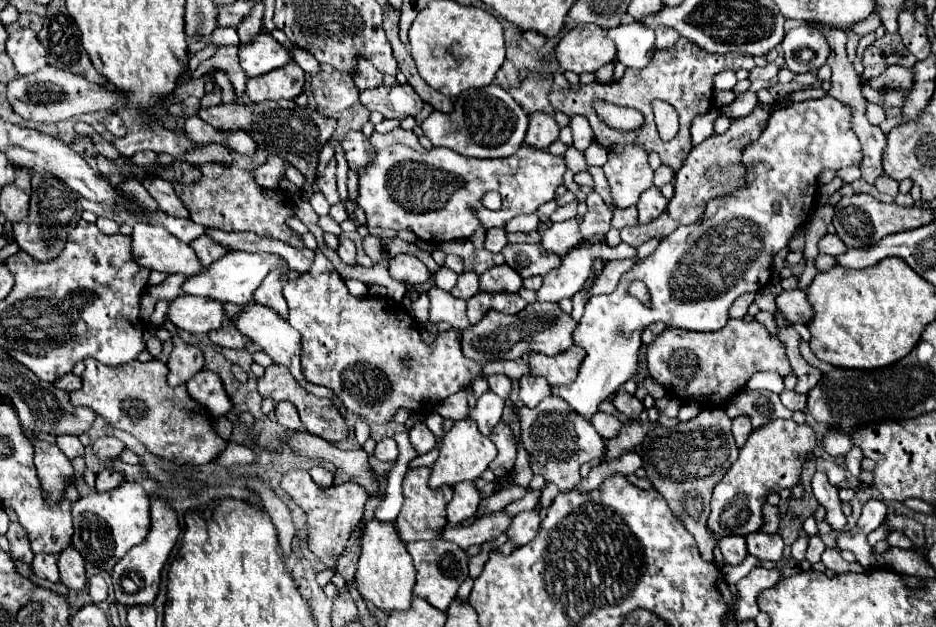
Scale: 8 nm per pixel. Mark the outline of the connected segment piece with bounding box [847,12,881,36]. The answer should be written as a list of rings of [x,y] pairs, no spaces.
[[[873,12],[867,20],[861,20],[861,22],[853,24],[853,26],[849,26],[847,30],[855,32],[855,34],[859,34],[859,36],[865,36],[865,34],[869,34],[869,32],[875,32],[879,26],[881,26],[881,18]]]

